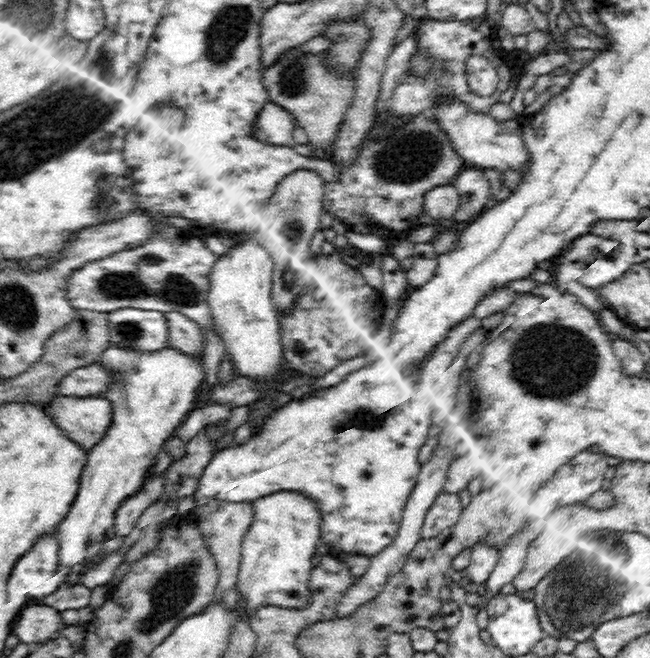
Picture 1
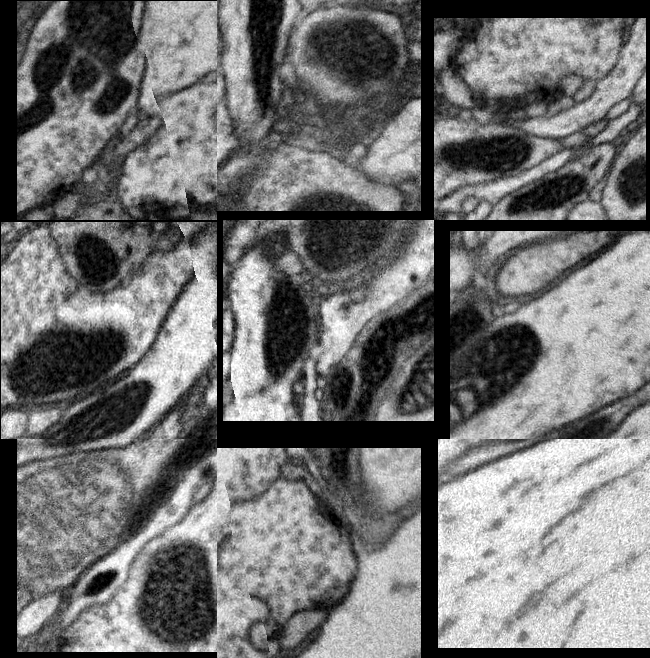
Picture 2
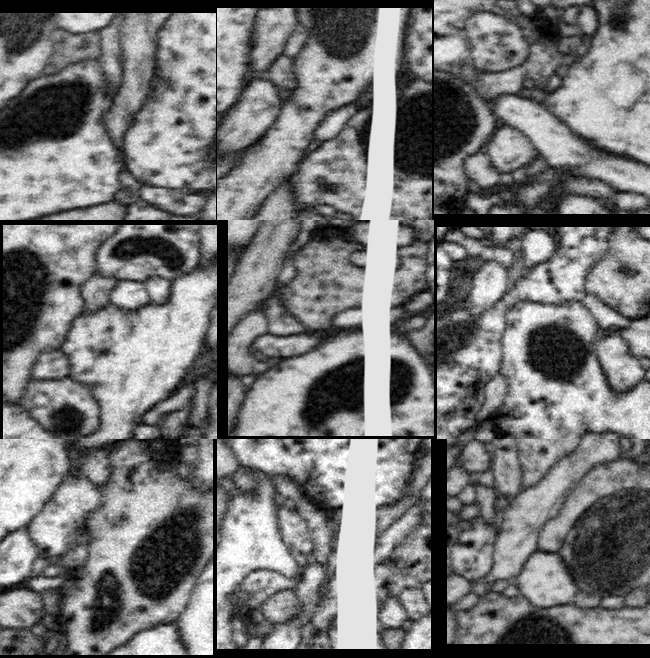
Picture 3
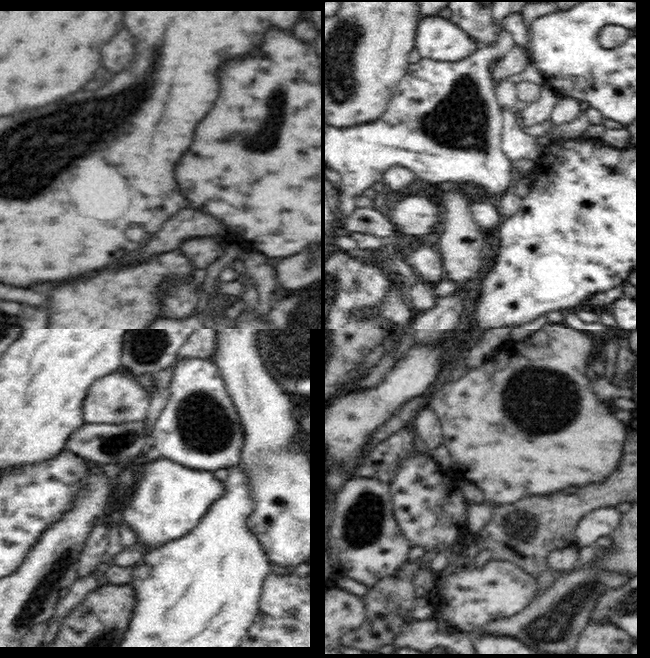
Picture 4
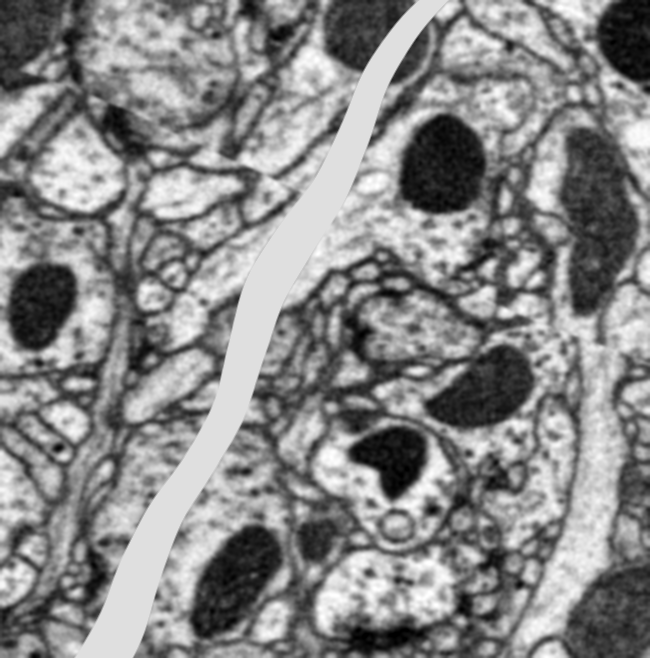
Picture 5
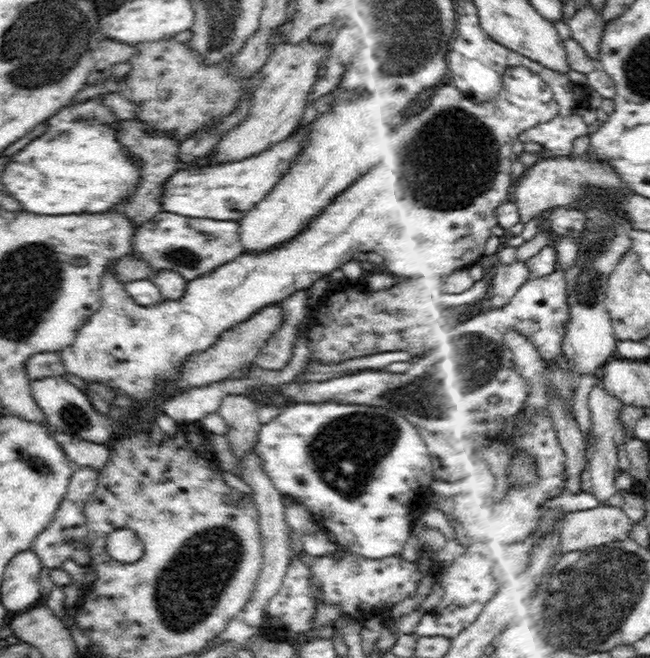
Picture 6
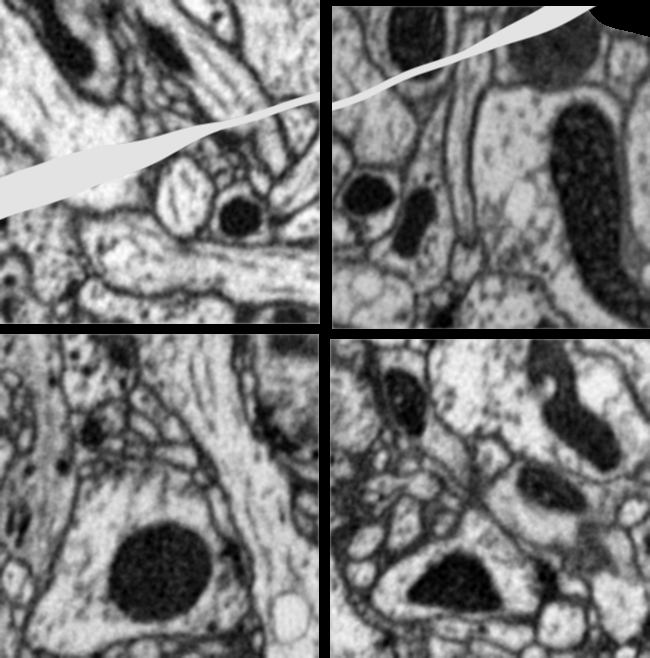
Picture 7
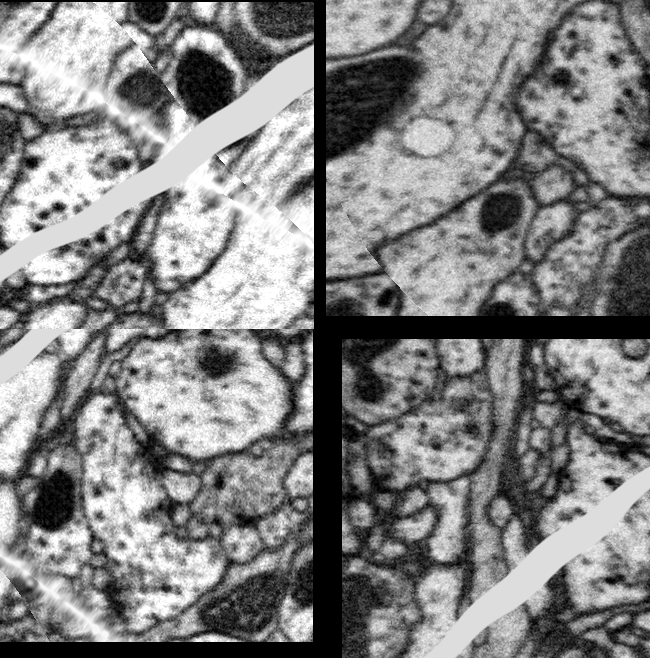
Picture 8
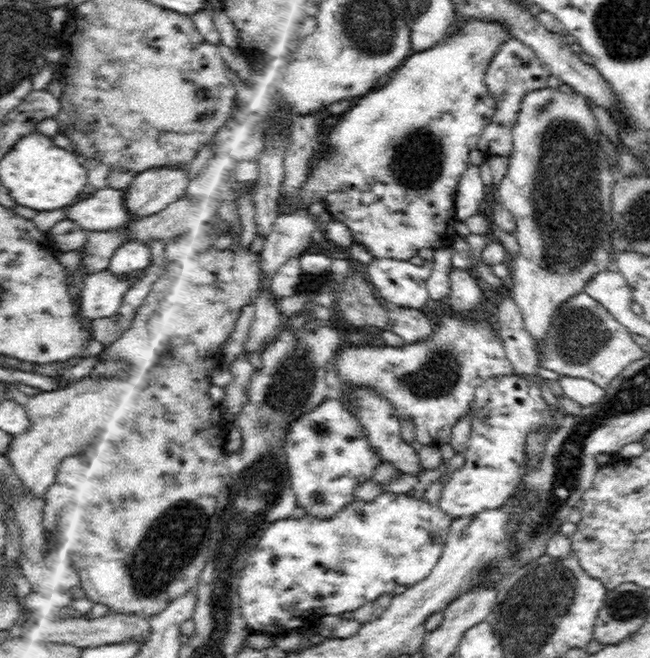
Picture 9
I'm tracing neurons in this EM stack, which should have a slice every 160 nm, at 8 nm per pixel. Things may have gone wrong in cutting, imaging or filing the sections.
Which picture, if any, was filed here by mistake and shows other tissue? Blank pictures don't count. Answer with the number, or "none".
2

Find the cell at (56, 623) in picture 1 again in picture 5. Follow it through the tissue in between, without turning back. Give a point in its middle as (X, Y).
(67, 645)

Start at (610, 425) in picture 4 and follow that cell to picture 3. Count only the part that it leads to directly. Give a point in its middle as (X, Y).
(558, 391)

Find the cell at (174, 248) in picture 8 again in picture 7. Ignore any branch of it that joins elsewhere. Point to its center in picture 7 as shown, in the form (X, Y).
(183, 200)

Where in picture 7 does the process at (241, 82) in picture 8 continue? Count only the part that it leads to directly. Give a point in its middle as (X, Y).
(237, 217)

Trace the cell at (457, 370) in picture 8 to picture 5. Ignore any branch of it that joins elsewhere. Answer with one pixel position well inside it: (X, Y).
(500, 12)

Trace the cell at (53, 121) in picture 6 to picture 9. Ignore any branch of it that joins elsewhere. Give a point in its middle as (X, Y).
(40, 176)

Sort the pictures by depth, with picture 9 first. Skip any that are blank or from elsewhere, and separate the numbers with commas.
9, 5, 6, 3, 1, 7, 4, 8

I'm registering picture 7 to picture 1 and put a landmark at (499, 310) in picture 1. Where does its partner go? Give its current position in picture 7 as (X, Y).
(244, 561)

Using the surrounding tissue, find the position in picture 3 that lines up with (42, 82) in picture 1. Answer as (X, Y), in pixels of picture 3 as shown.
(28, 72)

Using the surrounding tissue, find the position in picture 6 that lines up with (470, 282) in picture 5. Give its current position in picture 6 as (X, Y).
(467, 276)

